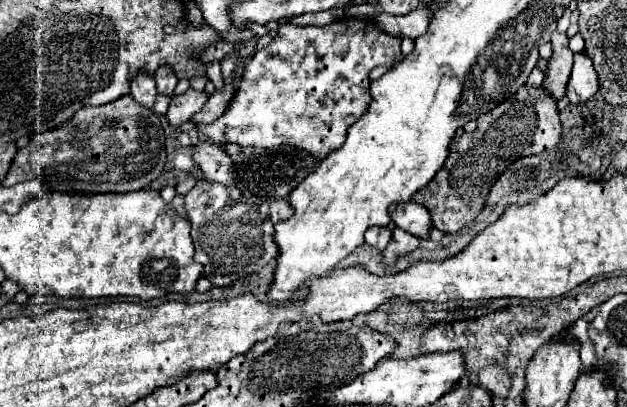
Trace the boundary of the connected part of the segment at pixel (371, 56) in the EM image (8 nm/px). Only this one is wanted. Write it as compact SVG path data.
M342 18L328 26L296 26L280 24L274 40L258 50L248 62L240 88L234 94L226 112L210 124L196 124L196 128L212 142L224 144L234 142L238 146L260 146L280 148L292 146L312 154L318 162L330 152L344 144L346 132L372 102L370 96L370 72L376 66L396 66L402 62L400 38L386 34L372 20Z

